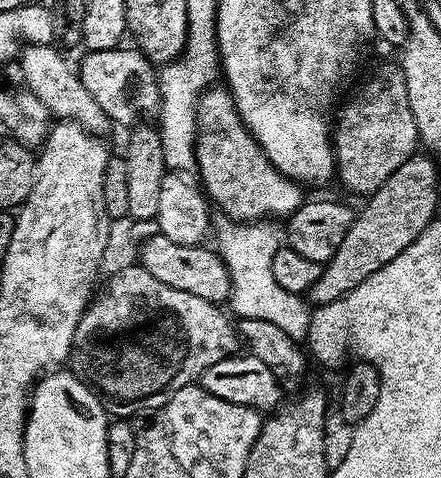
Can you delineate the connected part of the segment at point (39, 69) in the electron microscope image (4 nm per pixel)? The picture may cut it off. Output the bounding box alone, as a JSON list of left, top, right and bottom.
[18,44,110,135]

